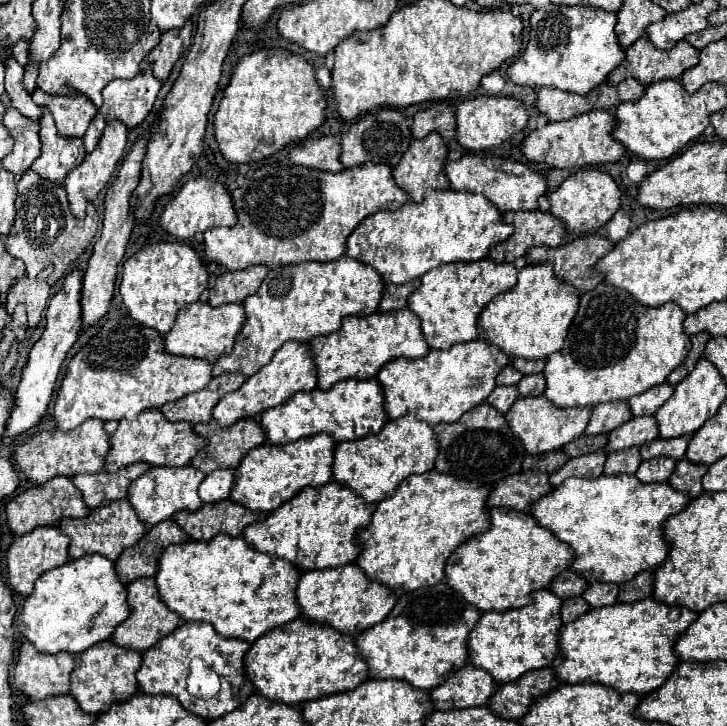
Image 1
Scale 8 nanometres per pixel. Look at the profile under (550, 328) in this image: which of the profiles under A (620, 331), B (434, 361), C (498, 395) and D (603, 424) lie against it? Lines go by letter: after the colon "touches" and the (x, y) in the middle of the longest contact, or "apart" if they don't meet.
A: touches (574, 315)
B: touches (496, 345)
C: apart
D: apart

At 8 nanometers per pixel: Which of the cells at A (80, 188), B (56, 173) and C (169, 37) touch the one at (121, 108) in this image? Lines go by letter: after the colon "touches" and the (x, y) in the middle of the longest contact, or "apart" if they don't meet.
A: touches (103, 130)
B: touches (84, 145)
C: touches (154, 73)

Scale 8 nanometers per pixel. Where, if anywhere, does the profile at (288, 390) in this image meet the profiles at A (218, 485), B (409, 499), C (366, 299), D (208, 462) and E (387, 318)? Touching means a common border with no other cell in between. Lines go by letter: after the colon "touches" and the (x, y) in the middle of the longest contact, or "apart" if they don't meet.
A: apart
B: apart
C: touches (275, 353)
D: touches (233, 422)
E: touches (314, 364)

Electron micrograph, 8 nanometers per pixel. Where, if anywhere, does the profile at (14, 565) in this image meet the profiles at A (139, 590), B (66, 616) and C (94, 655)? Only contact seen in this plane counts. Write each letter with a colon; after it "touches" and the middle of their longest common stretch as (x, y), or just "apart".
A: apart
B: touches (41, 574)
C: apart

